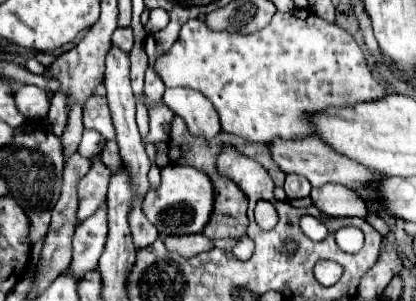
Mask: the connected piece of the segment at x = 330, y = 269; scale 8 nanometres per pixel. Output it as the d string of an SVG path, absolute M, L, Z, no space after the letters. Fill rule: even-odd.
M319 260L315 264L315 278L317 278L317 268L325 268L325 272L321 272L321 274L325 274L323 278L327 278L327 280L321 280L321 284L335 284L343 274L343 266L339 266L337 262L329 262L329 260Z

